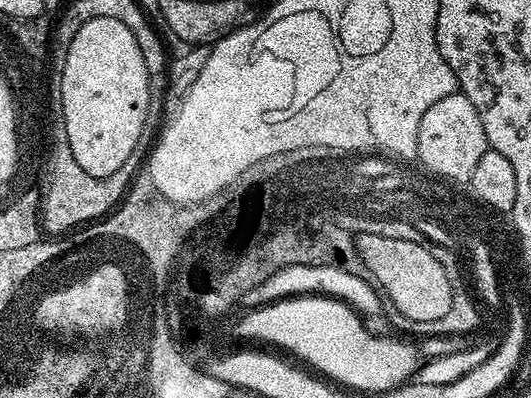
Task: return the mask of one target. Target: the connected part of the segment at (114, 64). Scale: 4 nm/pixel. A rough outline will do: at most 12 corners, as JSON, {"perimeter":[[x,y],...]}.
{"perimeter":[[88,19],[60,80],[78,161],[130,153],[152,84],[132,31]]}

